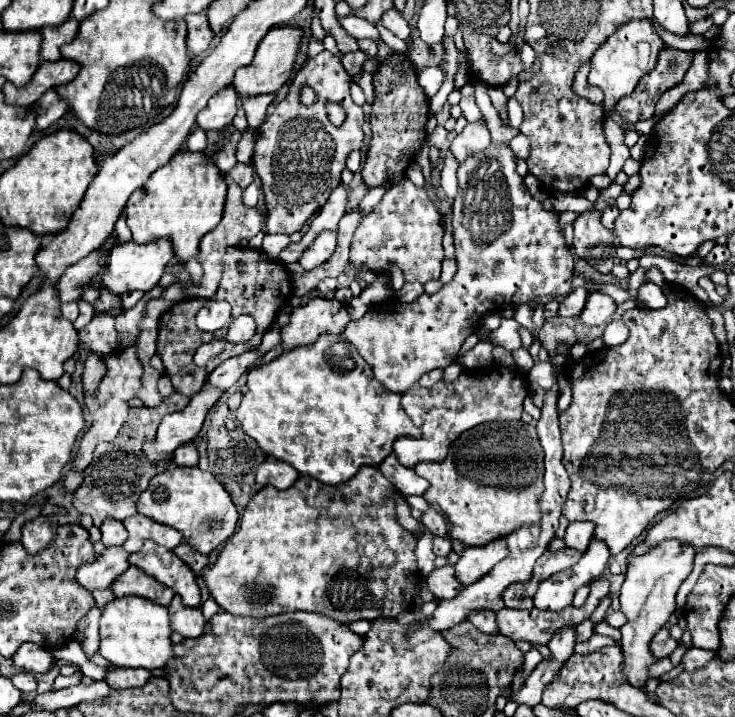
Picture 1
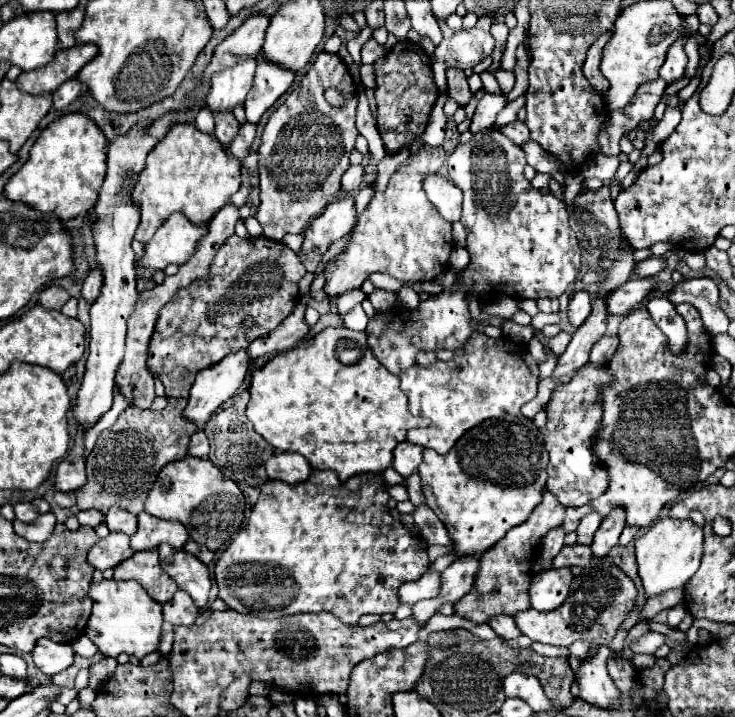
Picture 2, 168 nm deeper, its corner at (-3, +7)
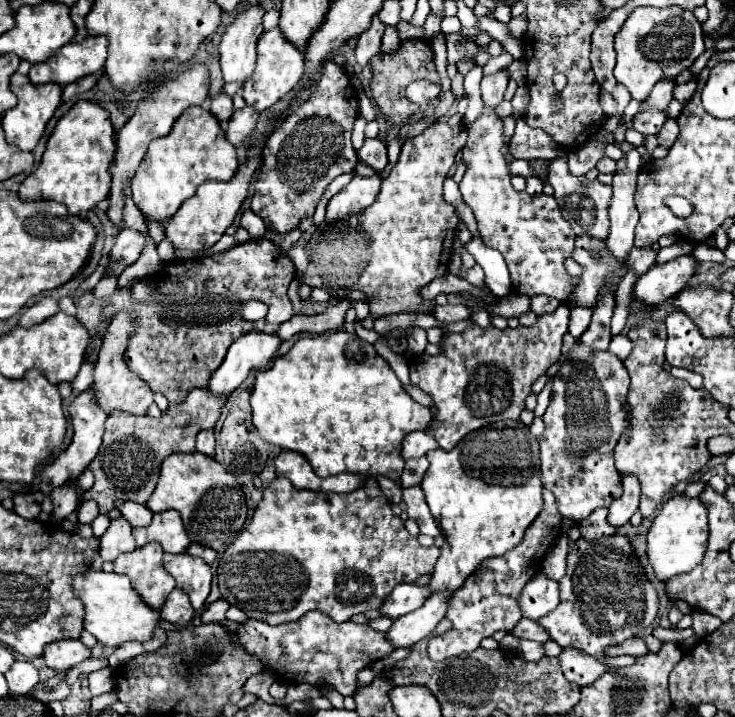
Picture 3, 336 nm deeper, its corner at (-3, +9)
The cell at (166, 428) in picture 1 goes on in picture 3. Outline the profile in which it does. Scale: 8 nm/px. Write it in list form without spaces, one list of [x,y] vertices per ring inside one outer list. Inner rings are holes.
[[[246,334],[232,342],[218,370],[208,380],[206,390],[214,396],[228,396],[248,376],[250,368],[264,368],[280,346],[276,334]]]

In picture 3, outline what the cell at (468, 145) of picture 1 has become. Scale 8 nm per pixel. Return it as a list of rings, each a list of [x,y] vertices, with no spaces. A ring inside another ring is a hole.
[[[498,72],[498,74],[492,74],[492,76],[484,76],[482,82],[480,82],[484,106],[496,108],[504,98],[506,86],[508,86],[508,76],[504,72]]]

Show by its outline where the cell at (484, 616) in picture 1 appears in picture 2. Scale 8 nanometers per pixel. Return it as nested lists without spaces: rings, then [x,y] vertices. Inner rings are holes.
[[[494,616],[494,620],[490,620],[490,626],[500,638],[518,638],[522,634],[512,616]]]

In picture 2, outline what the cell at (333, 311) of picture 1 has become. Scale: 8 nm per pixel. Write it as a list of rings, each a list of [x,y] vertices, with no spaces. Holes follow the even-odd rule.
[[[422,144],[392,176],[388,186],[370,200],[354,226],[348,246],[342,254],[326,264],[326,296],[338,298],[338,292],[360,288],[370,274],[382,272],[398,280],[426,282],[436,280],[448,270],[452,252],[452,224],[446,222],[434,204],[426,198],[422,182],[428,174],[436,174],[446,160],[442,146]]]

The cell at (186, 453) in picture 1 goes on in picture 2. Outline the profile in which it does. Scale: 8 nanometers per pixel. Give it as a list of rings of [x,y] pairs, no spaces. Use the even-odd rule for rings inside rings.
[[[198,430],[192,440],[190,440],[190,448],[188,448],[188,454],[190,456],[198,456],[198,458],[208,458],[208,452],[210,452],[210,446],[208,446],[208,438],[202,430]]]

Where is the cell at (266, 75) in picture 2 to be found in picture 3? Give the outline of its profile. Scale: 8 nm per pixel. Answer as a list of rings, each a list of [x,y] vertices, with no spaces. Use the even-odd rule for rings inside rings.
[[[272,28],[264,32],[262,38],[258,40],[258,62],[254,74],[246,80],[244,100],[256,112],[264,112],[266,108],[274,106],[284,94],[288,94],[298,84],[300,78],[302,78],[302,54],[290,42],[286,42],[286,38],[278,28]]]

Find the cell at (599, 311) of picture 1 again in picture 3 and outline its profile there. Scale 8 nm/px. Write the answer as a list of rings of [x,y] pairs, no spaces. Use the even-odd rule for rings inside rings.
[[[680,256],[662,266],[652,266],[642,274],[634,286],[634,300],[642,304],[662,304],[678,294],[690,276],[696,272],[698,262],[692,256]]]

